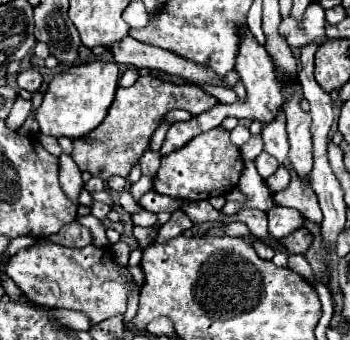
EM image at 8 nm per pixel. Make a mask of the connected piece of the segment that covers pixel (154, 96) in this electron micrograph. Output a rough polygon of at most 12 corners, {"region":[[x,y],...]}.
{"region":[[151,76],[117,90],[109,114],[73,140],[81,170],[107,180],[149,150],[169,110],[217,100]]}

